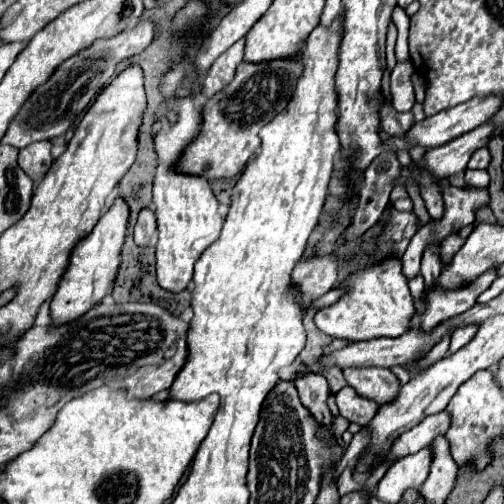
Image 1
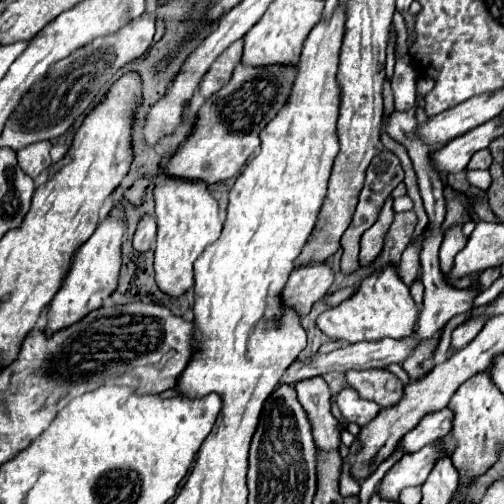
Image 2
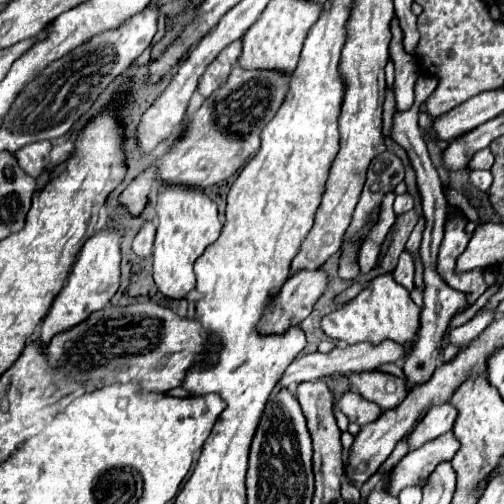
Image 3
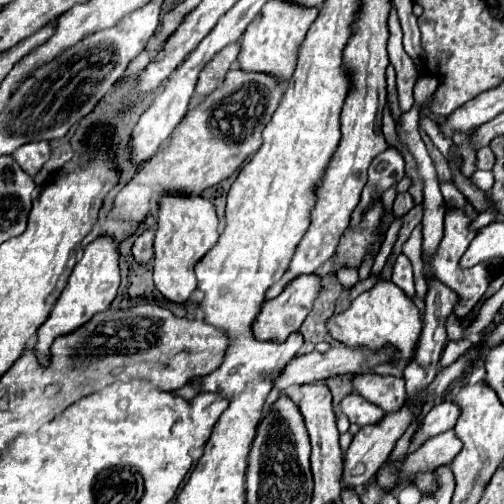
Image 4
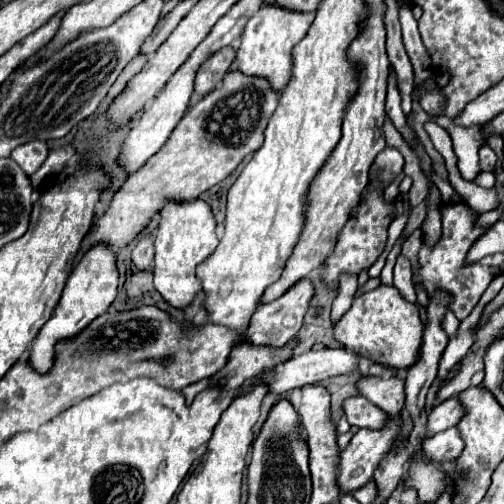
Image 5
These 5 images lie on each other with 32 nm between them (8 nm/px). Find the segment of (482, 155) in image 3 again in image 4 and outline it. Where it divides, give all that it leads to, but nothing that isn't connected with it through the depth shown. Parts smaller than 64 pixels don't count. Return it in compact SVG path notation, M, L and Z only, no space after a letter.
M480 148L480 152L476 152L476 168L478 170L492 170L494 166L494 154L490 148Z

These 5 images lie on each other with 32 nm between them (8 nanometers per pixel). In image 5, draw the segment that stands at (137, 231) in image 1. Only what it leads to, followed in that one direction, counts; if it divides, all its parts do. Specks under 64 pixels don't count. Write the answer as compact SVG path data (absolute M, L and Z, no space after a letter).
M146 234L136 242L132 250L132 262L140 270L152 270L152 260L154 260L154 242L152 242L152 236Z

